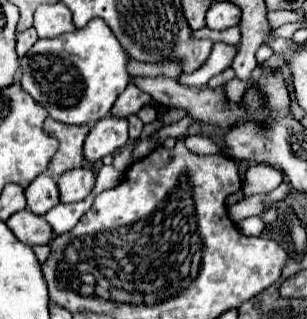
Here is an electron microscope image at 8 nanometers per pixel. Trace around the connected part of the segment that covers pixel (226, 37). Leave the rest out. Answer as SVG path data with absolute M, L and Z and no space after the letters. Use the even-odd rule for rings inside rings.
M235 26L235 28L229 28L229 30L223 30L223 32L217 32L217 30L209 30L209 28L203 28L203 30L195 32L195 38L211 38L213 42L239 44L239 26Z

